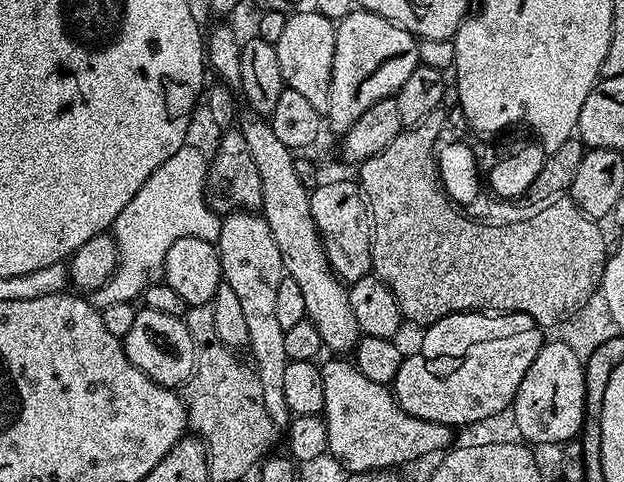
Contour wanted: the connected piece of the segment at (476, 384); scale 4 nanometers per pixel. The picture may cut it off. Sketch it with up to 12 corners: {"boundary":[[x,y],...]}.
{"boundary":[[533,329],[476,343],[461,364],[414,350],[395,374],[407,414],[458,426],[512,405]]}

